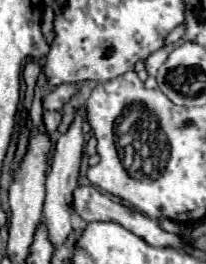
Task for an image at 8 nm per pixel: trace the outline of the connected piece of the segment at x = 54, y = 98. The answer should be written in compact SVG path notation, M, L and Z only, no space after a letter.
M59 84L43 96L43 110L61 110L61 106L77 92L75 84Z

